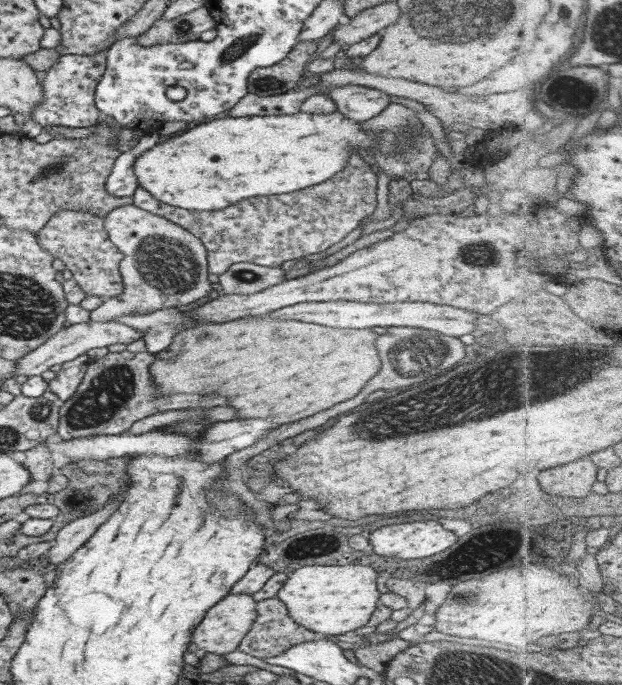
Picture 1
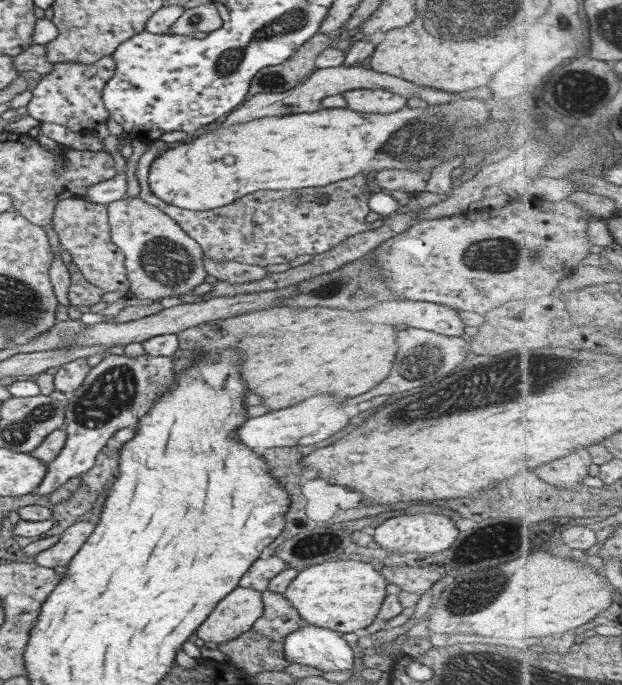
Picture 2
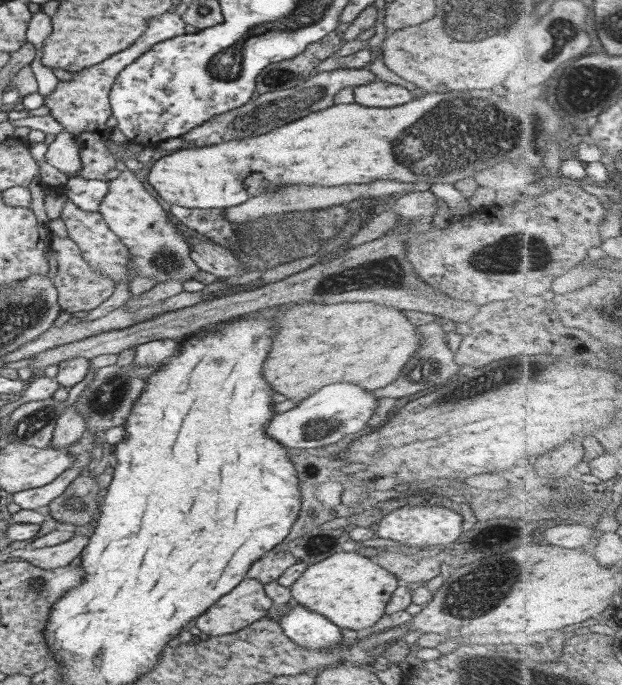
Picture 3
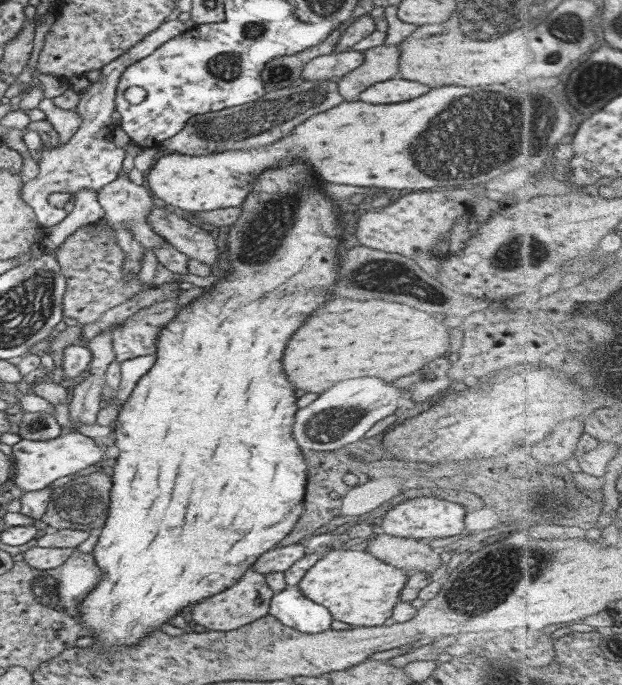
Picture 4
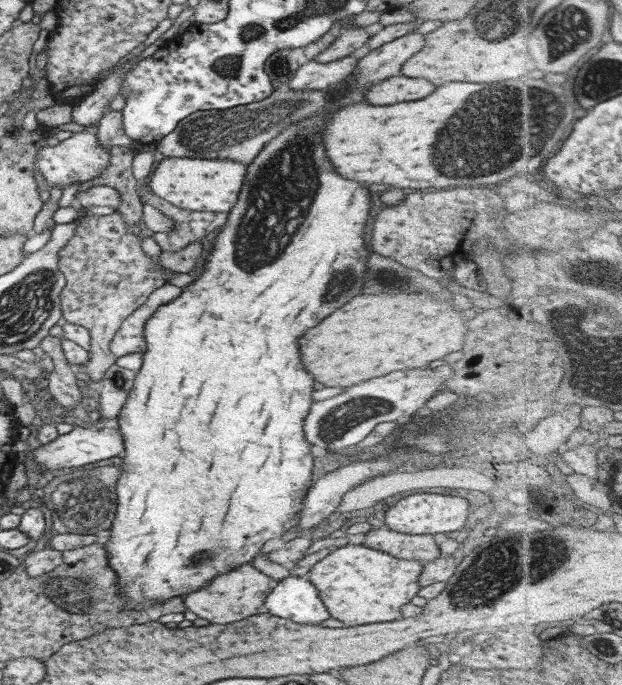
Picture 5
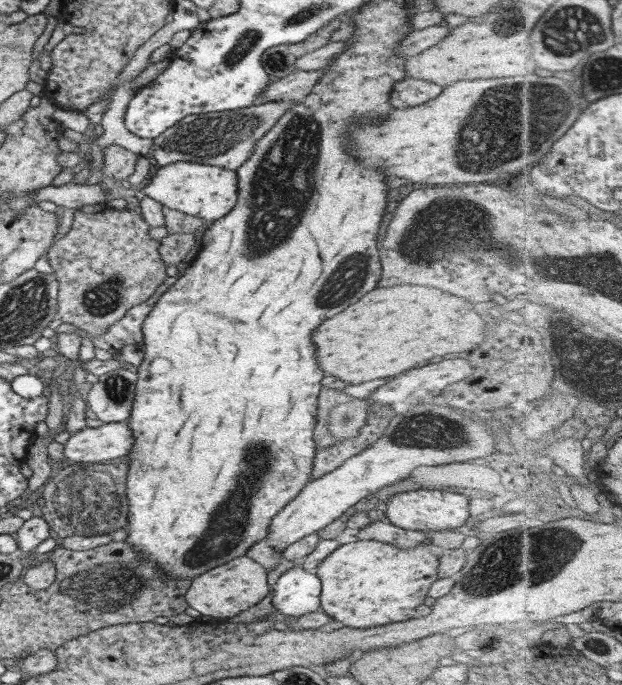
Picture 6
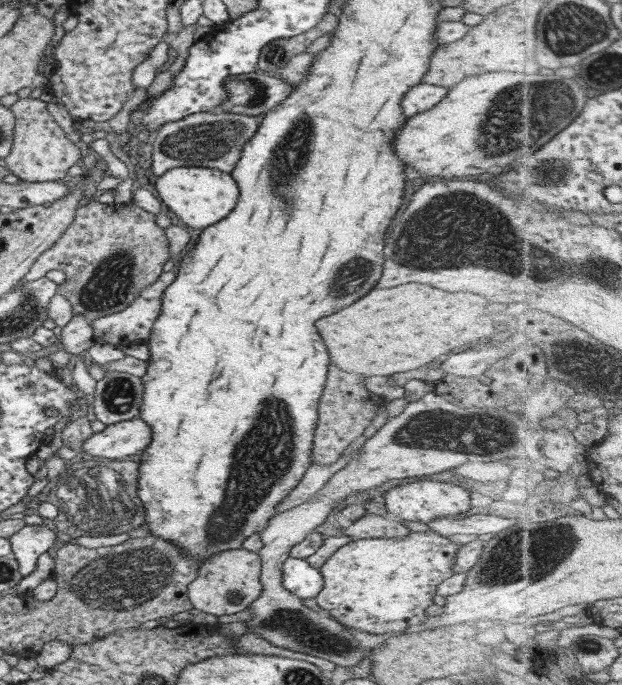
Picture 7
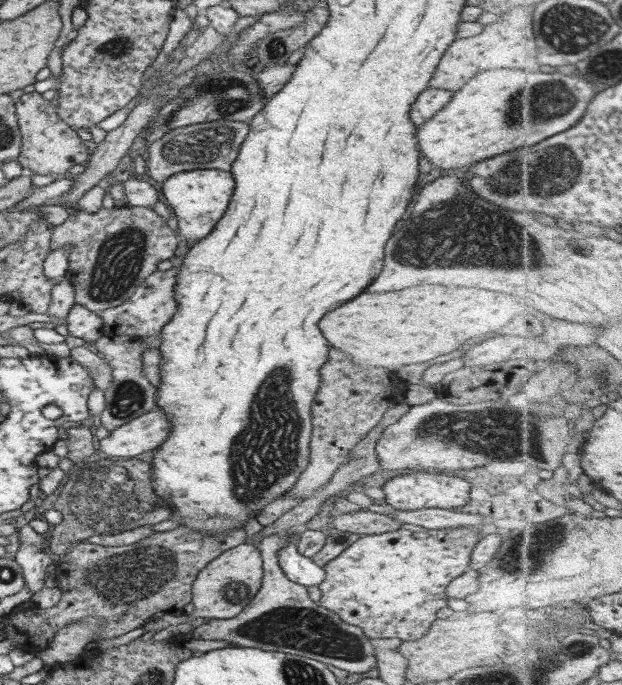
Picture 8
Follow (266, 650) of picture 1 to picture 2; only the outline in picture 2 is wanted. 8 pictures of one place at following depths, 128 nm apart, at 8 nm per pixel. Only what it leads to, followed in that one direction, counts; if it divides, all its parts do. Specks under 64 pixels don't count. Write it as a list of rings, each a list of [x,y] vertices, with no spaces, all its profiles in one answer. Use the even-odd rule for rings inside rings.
[[[262,591],[263,616],[256,621],[252,630],[277,642],[283,642],[298,627],[305,624],[298,610],[284,597],[283,593]]]

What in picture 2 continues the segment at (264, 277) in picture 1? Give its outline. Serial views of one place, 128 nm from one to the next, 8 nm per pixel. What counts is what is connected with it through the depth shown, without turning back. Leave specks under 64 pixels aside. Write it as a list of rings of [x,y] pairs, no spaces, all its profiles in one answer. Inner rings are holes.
[[[204,255],[204,268],[207,274],[215,276],[218,281],[241,284],[258,281],[268,274],[268,268],[244,264],[236,261],[214,261]]]

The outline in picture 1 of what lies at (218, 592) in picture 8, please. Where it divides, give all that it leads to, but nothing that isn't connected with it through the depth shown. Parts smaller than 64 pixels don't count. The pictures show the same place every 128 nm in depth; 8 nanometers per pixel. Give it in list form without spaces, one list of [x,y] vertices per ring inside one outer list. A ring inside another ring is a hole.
[[[229,594],[220,603],[210,608],[206,617],[193,631],[191,642],[198,649],[220,656],[236,651],[245,635],[250,631],[250,626],[257,620],[256,604],[257,600],[250,594]]]

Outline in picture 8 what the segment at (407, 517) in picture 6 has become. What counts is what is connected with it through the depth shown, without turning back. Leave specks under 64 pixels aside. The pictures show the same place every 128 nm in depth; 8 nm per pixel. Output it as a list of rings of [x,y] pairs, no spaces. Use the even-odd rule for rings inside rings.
[[[412,470],[402,476],[396,476],[386,481],[383,485],[385,501],[393,509],[400,511],[420,510],[427,508],[455,509],[456,507],[468,504],[470,492],[470,482],[455,473],[431,472],[424,470]]]

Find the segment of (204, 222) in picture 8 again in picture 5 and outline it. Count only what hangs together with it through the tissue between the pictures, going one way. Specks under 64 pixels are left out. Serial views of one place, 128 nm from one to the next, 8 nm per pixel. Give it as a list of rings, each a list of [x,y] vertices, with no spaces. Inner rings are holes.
[[[164,158],[150,178],[150,188],[157,196],[178,208],[194,211],[230,212],[240,196],[240,184],[248,165],[237,161],[192,158]]]

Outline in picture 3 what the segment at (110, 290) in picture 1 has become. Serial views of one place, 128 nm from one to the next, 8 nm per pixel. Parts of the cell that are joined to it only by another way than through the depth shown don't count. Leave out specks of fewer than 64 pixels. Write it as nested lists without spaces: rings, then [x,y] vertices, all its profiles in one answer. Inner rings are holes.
[[[67,198],[64,208],[60,212],[60,218],[62,218],[68,229],[68,237],[74,240],[76,245],[80,247],[84,260],[88,261],[94,269],[98,269],[100,273],[108,275],[114,282],[123,281],[123,279],[128,278],[128,273],[126,272],[126,264],[129,258],[128,249],[106,225],[99,210],[96,210],[96,212],[86,212],[81,207],[77,207],[70,198]]]

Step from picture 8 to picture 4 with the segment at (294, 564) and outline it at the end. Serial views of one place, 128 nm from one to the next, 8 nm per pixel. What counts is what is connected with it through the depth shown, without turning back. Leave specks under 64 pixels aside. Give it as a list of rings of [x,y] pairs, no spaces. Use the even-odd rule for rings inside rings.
[[[288,586],[269,603],[269,614],[280,623],[307,634],[330,630],[333,617],[320,604],[306,599],[298,586]]]

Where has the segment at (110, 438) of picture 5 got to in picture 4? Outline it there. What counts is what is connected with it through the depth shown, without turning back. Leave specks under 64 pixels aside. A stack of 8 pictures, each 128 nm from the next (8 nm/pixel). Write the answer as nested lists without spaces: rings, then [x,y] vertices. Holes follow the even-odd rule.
[[[77,430],[50,440],[22,439],[11,447],[12,458],[16,460],[15,485],[28,492],[42,490],[57,478],[74,474],[96,462],[107,461],[106,447],[96,443],[95,438],[85,436]]]

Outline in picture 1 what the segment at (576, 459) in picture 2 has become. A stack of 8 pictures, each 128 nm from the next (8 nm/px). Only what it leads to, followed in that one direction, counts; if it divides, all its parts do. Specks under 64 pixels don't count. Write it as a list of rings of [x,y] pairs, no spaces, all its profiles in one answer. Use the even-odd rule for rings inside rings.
[[[590,456],[570,464],[557,465],[552,470],[540,474],[542,486],[548,493],[558,496],[588,496],[598,482],[598,464],[594,464]]]

